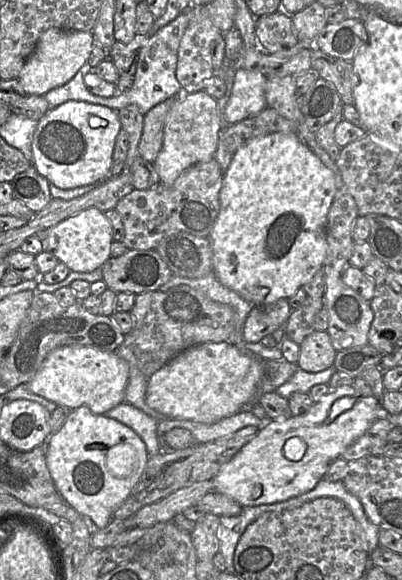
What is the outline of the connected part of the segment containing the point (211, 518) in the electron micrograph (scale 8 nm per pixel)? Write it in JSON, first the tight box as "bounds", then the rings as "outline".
{"bounds":[190,513,220,561],"outline":[[[206,513],[195,522],[190,535],[198,560],[212,561],[214,555],[219,552],[219,525],[220,516],[212,513]]]}

